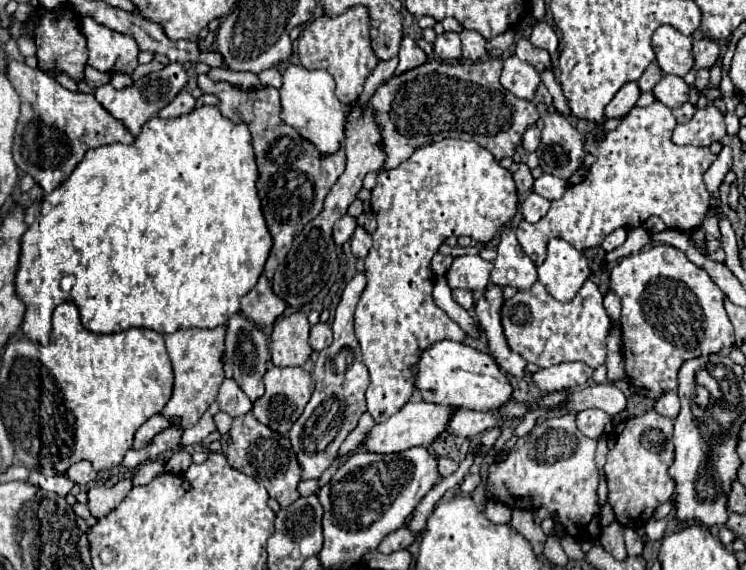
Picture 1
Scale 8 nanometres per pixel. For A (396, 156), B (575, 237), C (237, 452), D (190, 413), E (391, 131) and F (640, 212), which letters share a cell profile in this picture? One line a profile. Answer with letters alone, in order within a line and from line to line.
A E
B F
C
D

